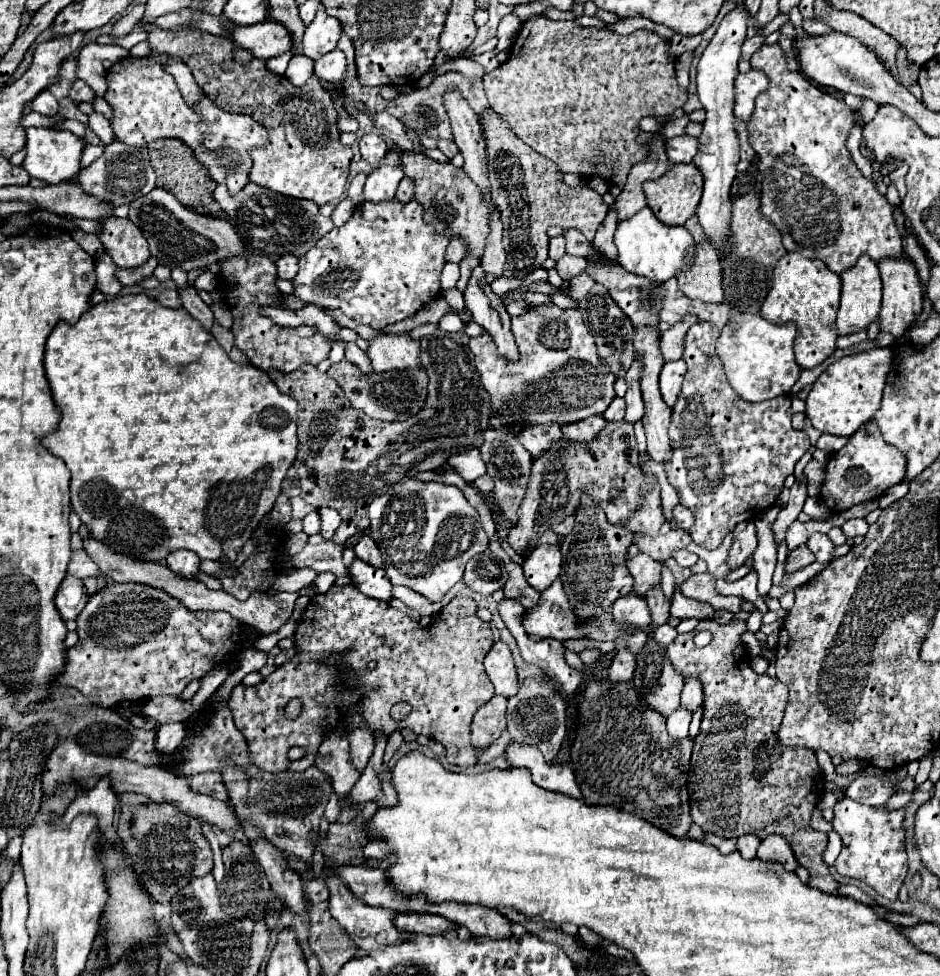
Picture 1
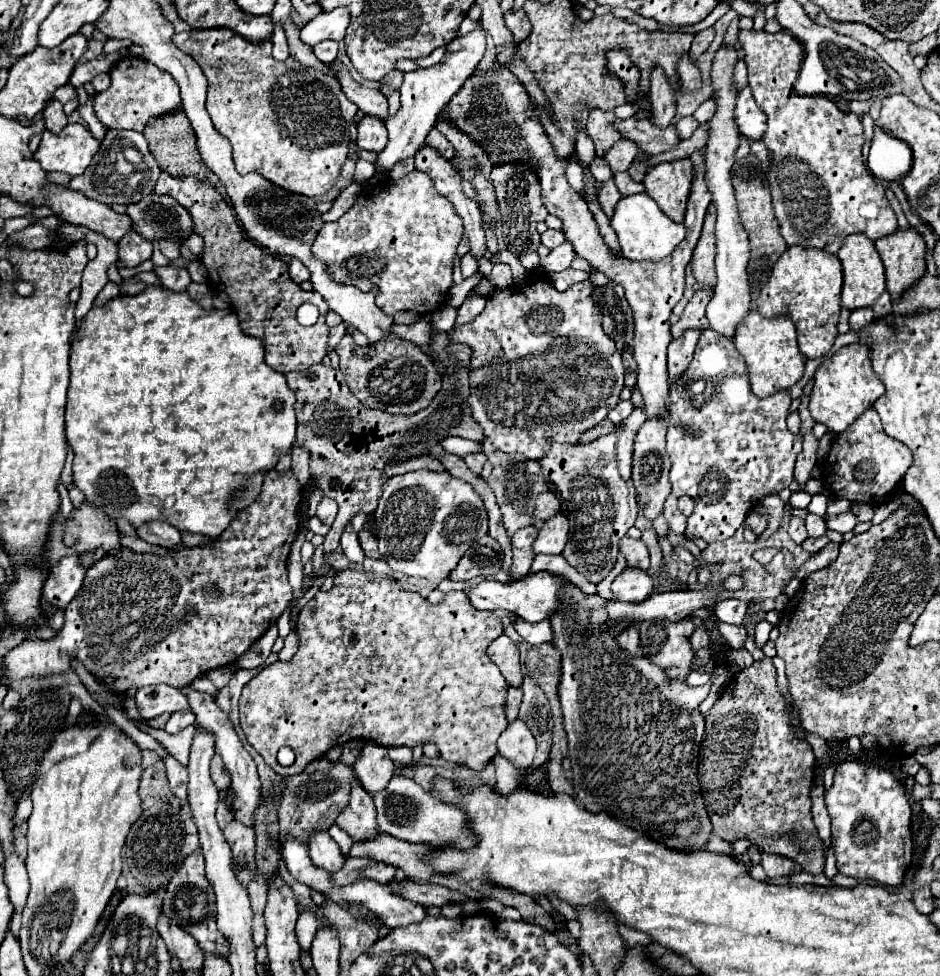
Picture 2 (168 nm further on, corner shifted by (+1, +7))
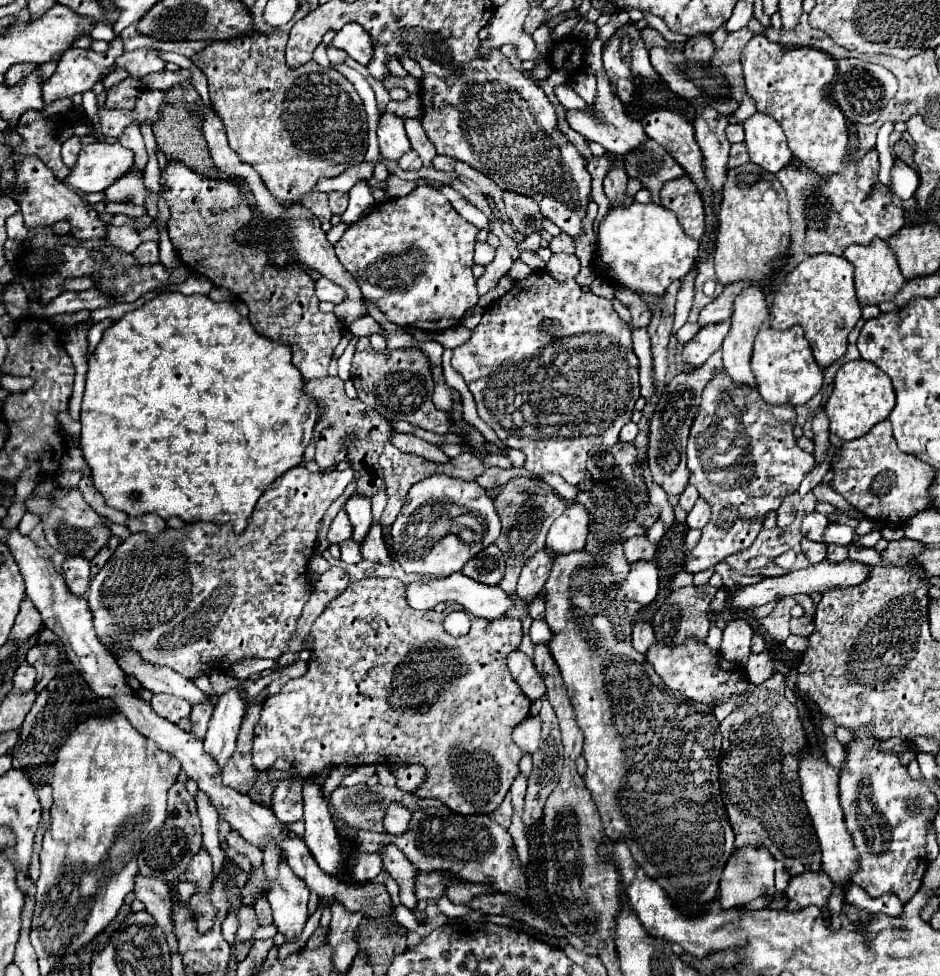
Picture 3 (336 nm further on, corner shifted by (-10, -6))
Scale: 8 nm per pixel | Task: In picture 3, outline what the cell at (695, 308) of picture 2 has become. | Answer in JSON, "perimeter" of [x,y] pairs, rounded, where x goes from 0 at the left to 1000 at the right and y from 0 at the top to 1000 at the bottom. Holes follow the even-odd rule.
{"perimeter":[[[783,288],[779,292],[772,292],[770,298],[760,304],[757,310],[753,310],[747,319],[745,319],[745,333],[753,333],[760,329],[770,329],[779,323],[779,315],[781,315],[781,306],[783,302],[787,302],[794,294],[798,294],[798,288]]]}

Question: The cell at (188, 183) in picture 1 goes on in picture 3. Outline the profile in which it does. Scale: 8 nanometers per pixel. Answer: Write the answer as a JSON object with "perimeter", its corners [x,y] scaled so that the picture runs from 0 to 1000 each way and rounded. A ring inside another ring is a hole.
{"perimeter":[[[194,83],[194,85],[181,89],[177,93],[174,108],[170,110],[170,122],[164,128],[164,140],[168,144],[168,151],[174,155],[177,163],[191,165],[217,181],[243,183],[230,173],[228,165],[223,161],[219,142],[215,138],[215,126],[217,126],[217,108],[215,108],[215,101],[213,101],[211,93],[206,91],[206,87],[202,83]]]}

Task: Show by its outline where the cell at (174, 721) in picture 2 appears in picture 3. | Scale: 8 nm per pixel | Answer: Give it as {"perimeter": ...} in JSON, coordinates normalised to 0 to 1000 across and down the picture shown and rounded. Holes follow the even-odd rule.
{"perimeter":[[[223,716],[204,722],[204,731],[202,731],[204,751],[209,751],[211,755],[217,755],[221,739],[223,739],[223,733],[226,733],[226,726],[228,726],[228,720]]]}

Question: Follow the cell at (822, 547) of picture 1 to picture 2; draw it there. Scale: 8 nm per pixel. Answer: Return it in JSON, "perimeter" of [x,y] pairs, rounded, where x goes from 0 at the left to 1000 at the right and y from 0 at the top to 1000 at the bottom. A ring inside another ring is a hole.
{"perimeter":[[[859,527],[859,531],[856,531],[856,539],[859,539],[859,545],[861,545],[863,551],[873,551],[873,549],[878,549],[880,539],[878,539],[878,533],[876,533],[873,529]]]}

